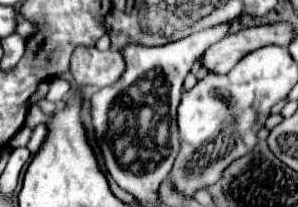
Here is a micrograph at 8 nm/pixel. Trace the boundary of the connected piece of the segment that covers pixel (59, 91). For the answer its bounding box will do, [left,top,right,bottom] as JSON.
[45,79,69,103]

